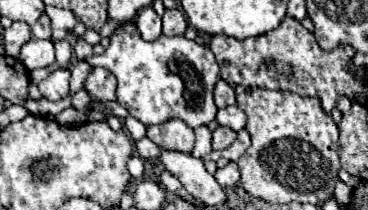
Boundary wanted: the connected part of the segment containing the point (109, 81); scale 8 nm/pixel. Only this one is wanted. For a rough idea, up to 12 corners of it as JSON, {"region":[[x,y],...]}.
{"region":[[92,67],[84,89],[96,101],[116,99],[116,77]]}

